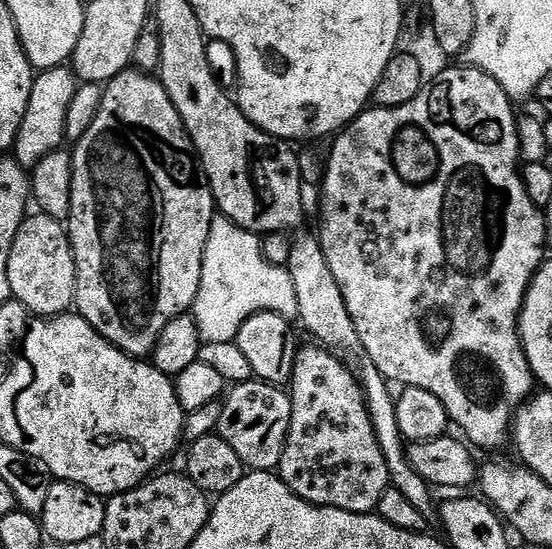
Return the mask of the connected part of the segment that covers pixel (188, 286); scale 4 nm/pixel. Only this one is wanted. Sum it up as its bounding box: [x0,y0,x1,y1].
[67,68,215,360]

